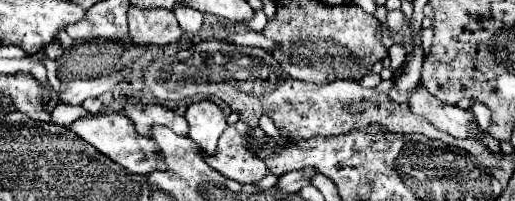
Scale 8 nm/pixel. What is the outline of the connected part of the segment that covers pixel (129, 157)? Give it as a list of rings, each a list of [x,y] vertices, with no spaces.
[[[99,113],[99,115],[77,119],[75,123],[71,123],[71,131],[75,131],[81,139],[85,139],[87,143],[91,143],[97,151],[101,151],[103,155],[107,155],[115,163],[123,165],[131,173],[149,175],[153,171],[167,171],[165,159],[163,159],[157,143],[153,139],[141,137],[135,131],[133,121],[129,117],[125,117],[123,113]]]

